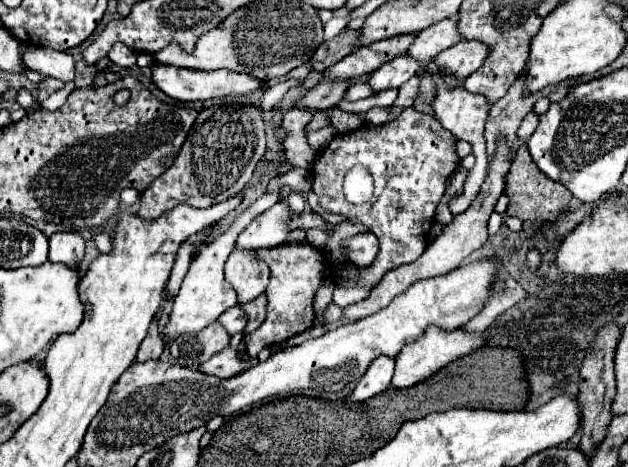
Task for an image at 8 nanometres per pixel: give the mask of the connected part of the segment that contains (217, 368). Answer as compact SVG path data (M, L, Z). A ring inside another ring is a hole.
M226 346L222 352L214 354L210 360L206 360L204 364L200 364L198 370L204 372L204 374L218 376L218 378L226 380L226 378L232 378L236 374L242 374L242 372L254 368L256 364L264 362L268 356L270 356L270 350L266 348L256 358L242 358L242 360L238 360L238 354L234 352L234 348Z

